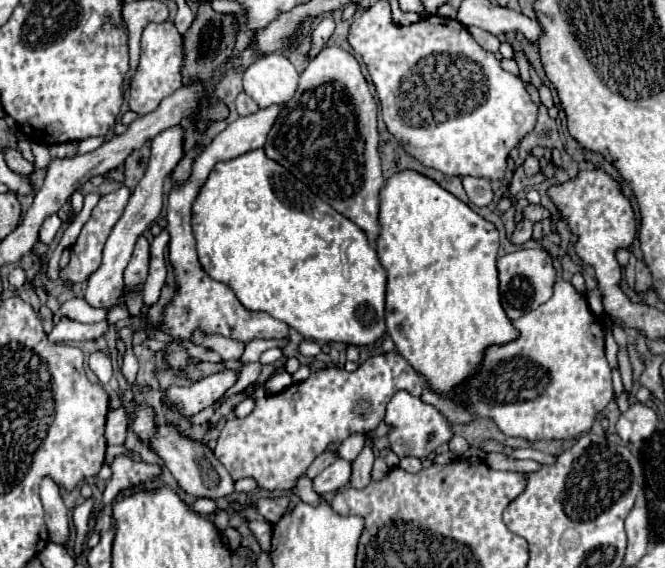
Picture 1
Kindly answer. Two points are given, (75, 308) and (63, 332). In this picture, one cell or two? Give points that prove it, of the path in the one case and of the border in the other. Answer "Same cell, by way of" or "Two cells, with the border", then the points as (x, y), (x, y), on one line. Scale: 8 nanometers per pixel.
Two cells, with the border (55, 324), (58, 324), (63, 318), (69, 319), (70, 321), (77, 321), (78, 323), (85, 324), (97, 323), (98, 321), (103, 321), (106, 318)

